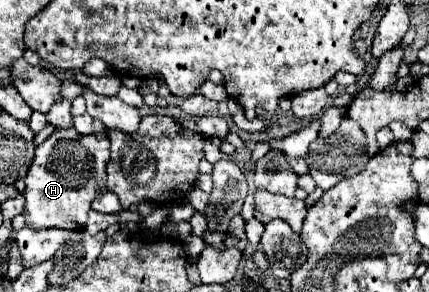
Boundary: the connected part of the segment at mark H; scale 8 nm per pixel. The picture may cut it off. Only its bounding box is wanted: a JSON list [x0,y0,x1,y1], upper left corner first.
[24,129,110,231]

